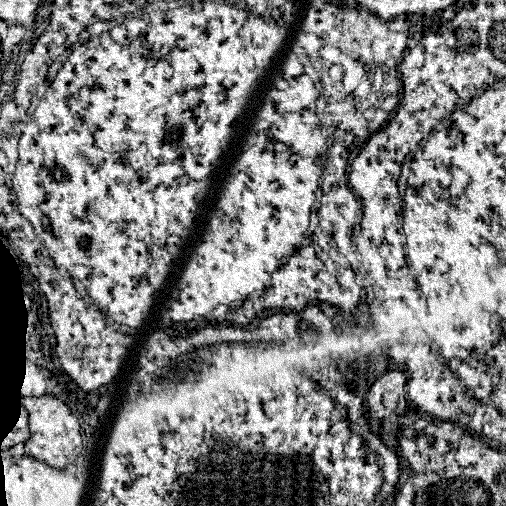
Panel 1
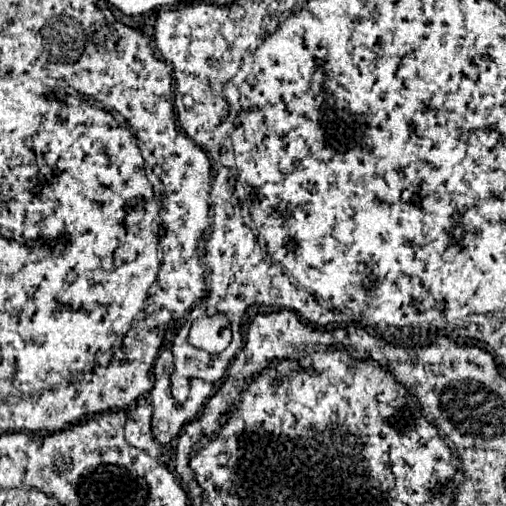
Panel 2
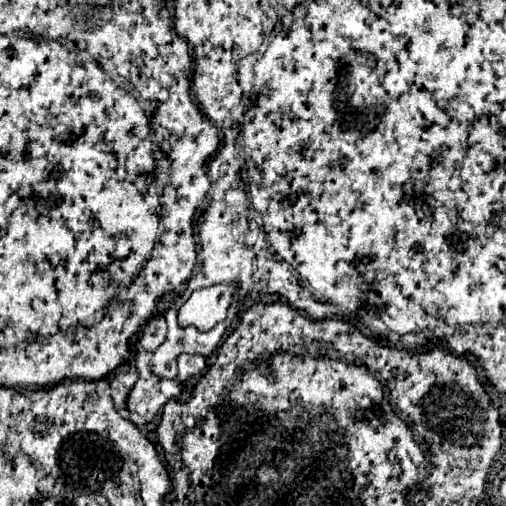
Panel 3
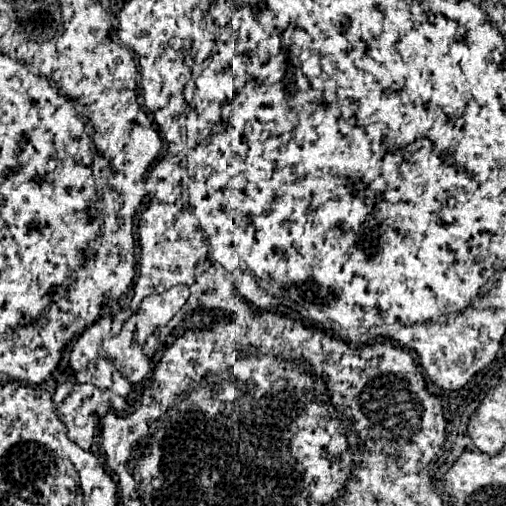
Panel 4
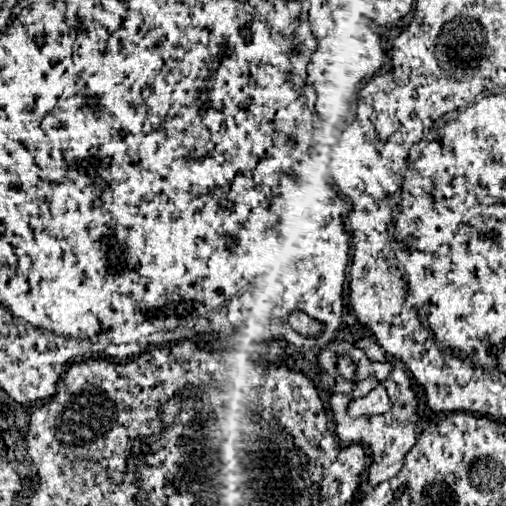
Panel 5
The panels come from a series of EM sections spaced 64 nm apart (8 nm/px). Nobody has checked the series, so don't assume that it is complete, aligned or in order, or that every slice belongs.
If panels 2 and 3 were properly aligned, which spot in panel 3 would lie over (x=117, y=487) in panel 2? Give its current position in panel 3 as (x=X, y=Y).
(x=96, y=453)

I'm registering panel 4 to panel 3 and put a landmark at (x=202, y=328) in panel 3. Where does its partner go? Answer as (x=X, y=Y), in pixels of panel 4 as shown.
(x=146, y=336)

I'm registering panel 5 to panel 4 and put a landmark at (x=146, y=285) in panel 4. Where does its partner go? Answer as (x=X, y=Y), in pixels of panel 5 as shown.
(x=331, y=310)

